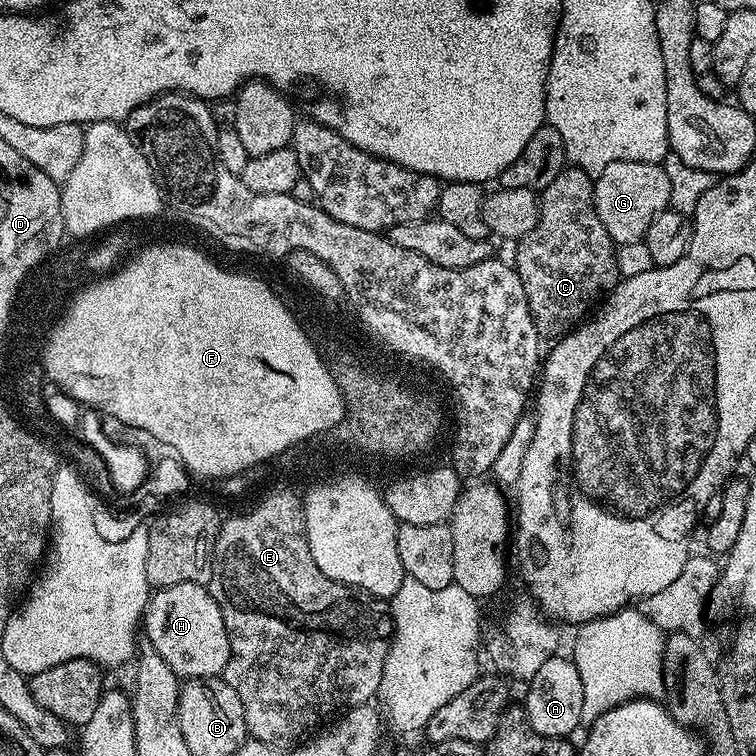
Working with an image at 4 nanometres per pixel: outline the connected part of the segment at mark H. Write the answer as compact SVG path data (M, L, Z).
M182 582L178 586L157 588L148 597L148 607L144 609L142 632L152 643L154 650L174 670L177 677L184 680L220 676L224 667L230 662L230 638L226 634L226 622L218 602L214 602L211 591L203 584Z

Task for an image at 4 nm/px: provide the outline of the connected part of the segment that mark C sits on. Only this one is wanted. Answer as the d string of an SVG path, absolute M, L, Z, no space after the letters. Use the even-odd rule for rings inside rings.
M565 167L564 171L558 174L558 178L554 178L554 182L550 182L550 186L546 186L543 192L539 193L540 221L536 223L534 230L530 230L530 234L523 236L515 245L514 267L522 278L526 302L541 337L567 336L593 311L591 308L596 303L597 307L609 292L616 289L622 279L616 261L617 245L610 238L606 226L602 226L602 218L598 218L596 200L592 197L593 187L594 180L589 173L580 168Z

